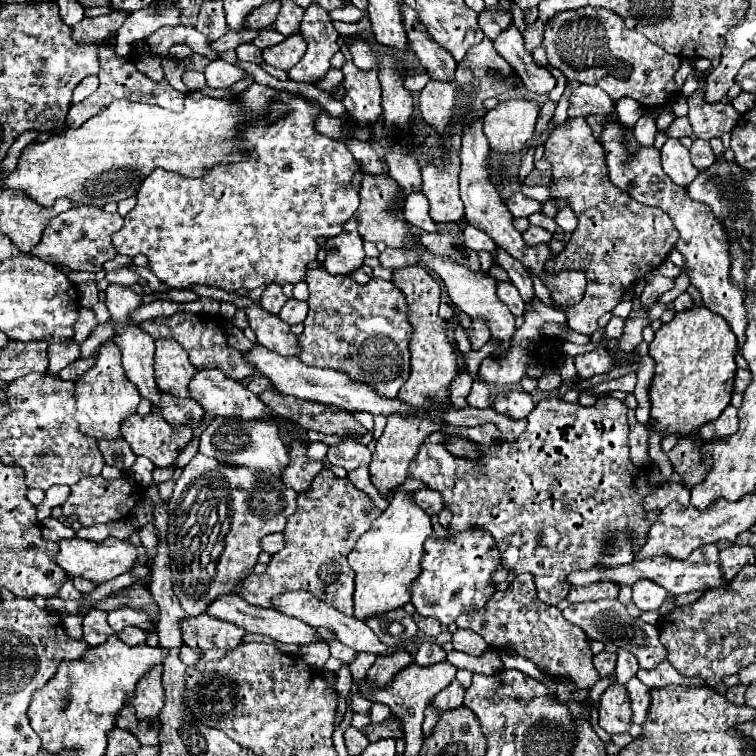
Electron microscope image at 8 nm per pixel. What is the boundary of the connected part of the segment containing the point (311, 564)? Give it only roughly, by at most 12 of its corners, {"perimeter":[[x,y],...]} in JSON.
{"perimeter":[[323,468],[287,546],[235,592],[253,606],[307,590],[353,616],[347,564],[381,510]]}

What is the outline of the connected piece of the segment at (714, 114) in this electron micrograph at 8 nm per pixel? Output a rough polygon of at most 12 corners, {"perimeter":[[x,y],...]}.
{"perimeter":[[706,74],[687,99],[687,117],[701,140],[719,138],[737,124],[730,103],[704,99]]}

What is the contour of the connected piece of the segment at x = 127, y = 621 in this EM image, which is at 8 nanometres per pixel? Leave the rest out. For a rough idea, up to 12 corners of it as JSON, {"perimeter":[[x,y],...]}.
{"perimeter":[[129,606],[107,612],[117,634],[127,626],[155,632],[157,620]]}

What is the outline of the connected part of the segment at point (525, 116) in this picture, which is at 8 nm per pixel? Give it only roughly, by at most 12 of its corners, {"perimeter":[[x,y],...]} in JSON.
{"perimeter":[[537,100],[499,102],[483,132],[497,152],[521,152],[541,110]]}

